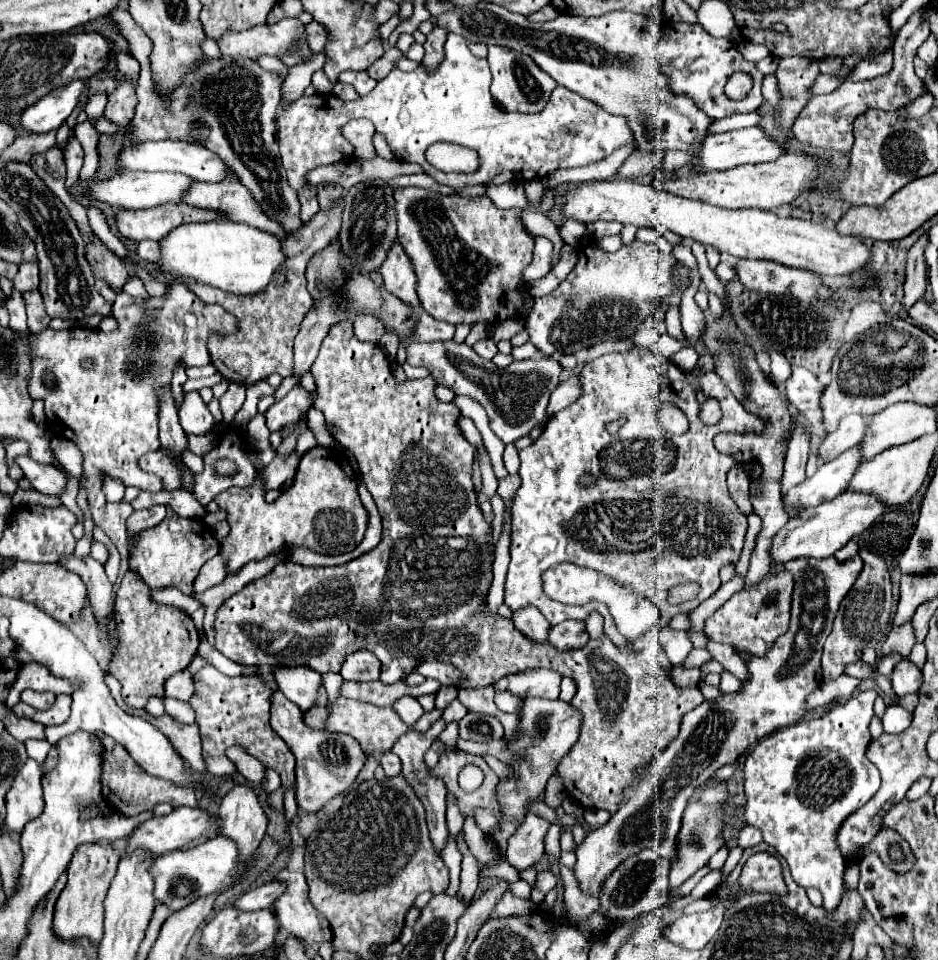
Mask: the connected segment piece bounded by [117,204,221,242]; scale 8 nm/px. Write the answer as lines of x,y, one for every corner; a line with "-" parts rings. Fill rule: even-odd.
165,204
149,210
123,210
117,214
117,228
123,240
141,242
145,238
159,240
163,234
175,230
183,222
209,222
219,220
219,214
211,214
211,210
199,210
197,206
177,206

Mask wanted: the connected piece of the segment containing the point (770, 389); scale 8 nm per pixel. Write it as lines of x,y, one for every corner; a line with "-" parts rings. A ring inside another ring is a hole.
725,312
723,320
717,320
717,322
709,320
705,332
701,334
701,340
705,342
707,350
711,350
715,354
715,372
723,378
723,382
739,398
739,402
745,406
745,410
767,420
767,426
761,434
719,434
719,438
715,438
715,446
719,452
734,457
737,463
757,461
763,468
761,476
757,480
751,480
751,504
753,504
753,510
761,516
763,528
759,532
757,546
753,550
751,564
749,564
749,572
745,576
745,586
749,586
751,582
759,582
759,578
763,578
763,574
769,572
771,558
767,558
767,546
771,546
771,536
775,536
775,530
779,530
779,526
785,526
787,518
789,518
787,512
783,510
783,504
781,504
779,482
781,482
785,452
787,452
787,444
789,444
791,414
787,412
787,406
785,406
783,398
779,396
777,388
767,380
767,374
757,366
755,352
745,342
743,334
731,332
731,330
727,332
727,312
-
755,490
763,490
763,494
755,494

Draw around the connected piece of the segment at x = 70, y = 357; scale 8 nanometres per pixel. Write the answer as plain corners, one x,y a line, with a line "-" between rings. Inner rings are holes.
171,280
167,284
167,294
161,298
149,298
147,302
139,304
133,296
119,292
113,310
113,318
117,320
117,328
113,332
101,332
91,328
71,328
55,332
51,328
37,334
35,348
33,348
33,374
29,380
29,394
33,400
45,400
45,416
51,430
59,436
69,438
75,446
83,452
83,476
99,476
99,472
107,472
109,476
121,478
125,486
139,486
147,492
163,490
163,480
155,474
147,474
139,468
139,458
147,452
159,450
159,436
157,436
157,420
159,420
159,386
171,386
171,376
175,366
183,364
185,368
191,366
205,366
211,362
207,342
211,334
235,334
237,318
229,314
219,304
203,304
199,298
187,290
187,284
181,280
-
93,358
95,368
83,370
81,360
-
43,374
55,374
55,386
43,386

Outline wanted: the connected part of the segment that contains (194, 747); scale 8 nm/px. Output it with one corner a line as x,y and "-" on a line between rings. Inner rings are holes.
139,710
135,712
143,718
149,718
149,722
153,726
157,726
173,744
173,748
187,760
187,764
195,770
195,772
205,772
205,762
201,756
201,738
199,738
199,728
197,724
181,724
171,716
151,716
147,710

